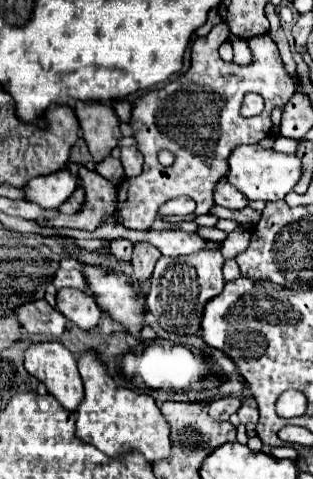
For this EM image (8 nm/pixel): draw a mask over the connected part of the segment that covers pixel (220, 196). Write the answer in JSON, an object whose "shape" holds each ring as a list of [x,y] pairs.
{"shape":[[[225,181],[217,185],[215,199],[217,199],[217,205],[227,207],[227,209],[243,209],[249,205],[249,199],[237,187],[233,187],[231,183],[225,183]]]}

